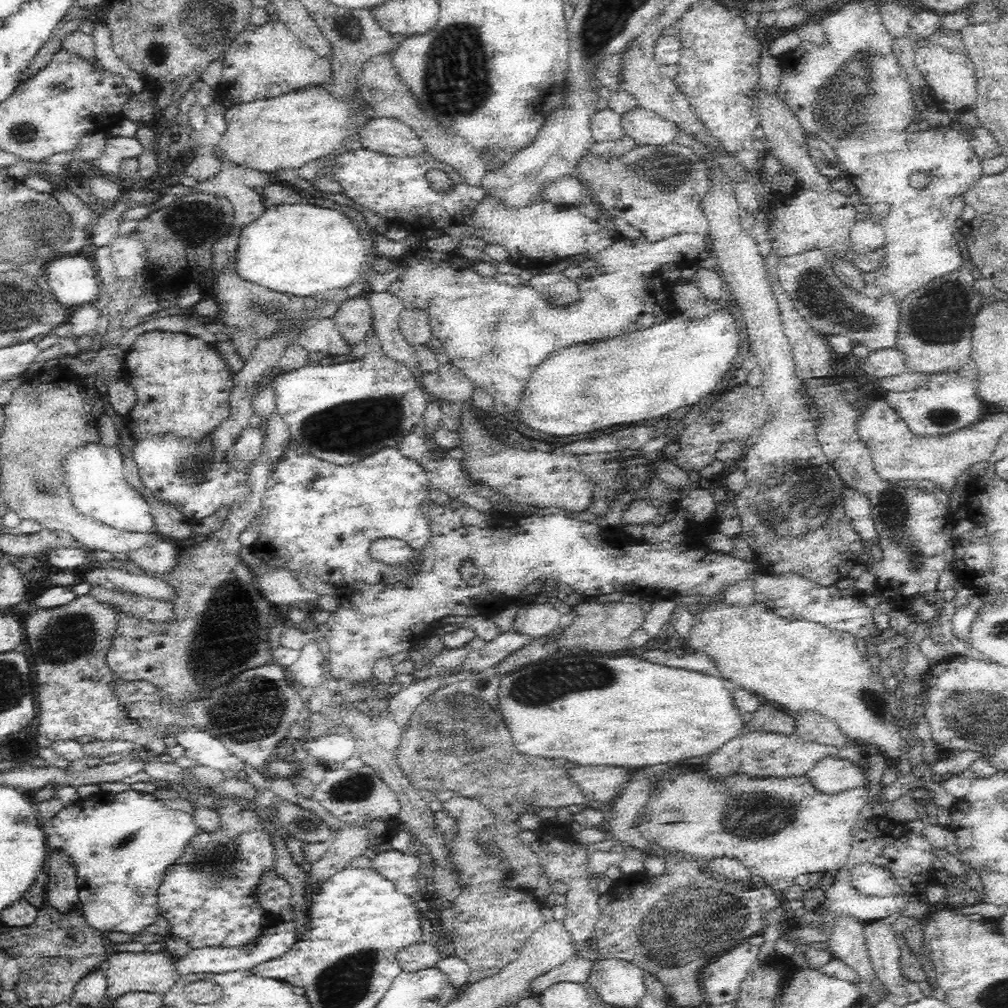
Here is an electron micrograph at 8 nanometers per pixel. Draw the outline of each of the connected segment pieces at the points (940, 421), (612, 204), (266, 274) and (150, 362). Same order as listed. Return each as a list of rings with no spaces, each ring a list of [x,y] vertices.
[[[946,369],[931,373],[927,381],[914,390],[887,393],[884,400],[906,421],[912,432],[924,433],[924,436],[947,433],[970,426],[984,417],[976,385],[974,378],[963,376],[959,370]]]
[[[676,142],[662,146],[636,145],[614,157],[602,157],[588,150],[577,160],[570,176],[596,190],[598,200],[602,200],[598,205],[610,219],[625,218],[632,226],[642,228],[646,240],[658,242],[684,232],[708,234],[708,220],[704,220],[704,212],[700,212],[700,196],[704,196],[704,168],[700,168],[700,160],[702,156],[696,151]]]
[[[310,204],[274,205],[241,228],[234,252],[235,273],[245,282],[282,292],[283,296],[312,298],[334,288],[348,288],[356,282],[365,283],[365,274],[368,272],[365,264],[371,264],[371,260],[376,257],[373,251],[368,251],[371,243],[370,239],[364,240],[361,237],[360,230],[352,220],[340,211]]]
[[[149,330],[139,334],[128,351],[126,370],[121,378],[135,390],[137,399],[132,412],[123,417],[123,422],[136,440],[165,432],[199,439],[230,416],[234,373],[216,351],[215,342],[207,342],[204,337],[194,334]]]

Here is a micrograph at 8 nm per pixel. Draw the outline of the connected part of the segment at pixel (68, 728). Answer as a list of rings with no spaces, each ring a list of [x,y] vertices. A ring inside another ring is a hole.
[[[87,594],[78,596],[58,608],[37,608],[26,618],[26,640],[32,656],[32,668],[36,672],[34,687],[36,688],[36,704],[38,704],[38,734],[47,737],[52,742],[73,740],[82,746],[88,742],[108,742],[120,740],[120,744],[135,744],[143,750],[157,756],[166,754],[168,747],[163,737],[156,730],[148,730],[138,723],[136,717],[128,717],[130,713],[124,703],[117,698],[117,687],[126,682],[120,678],[106,662],[106,656],[116,631],[116,614],[118,609],[112,605],[98,604]]]

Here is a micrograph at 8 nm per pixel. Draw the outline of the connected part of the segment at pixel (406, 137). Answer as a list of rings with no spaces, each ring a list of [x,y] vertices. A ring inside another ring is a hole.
[[[392,118],[367,120],[358,131],[361,147],[386,156],[416,156],[425,148],[408,127]]]

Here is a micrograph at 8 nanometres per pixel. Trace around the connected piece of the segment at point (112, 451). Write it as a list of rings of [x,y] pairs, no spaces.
[[[87,444],[74,450],[74,454],[67,456],[62,463],[67,472],[66,481],[70,485],[72,501],[80,513],[124,532],[155,533],[152,507],[124,478],[124,461],[116,444]]]

